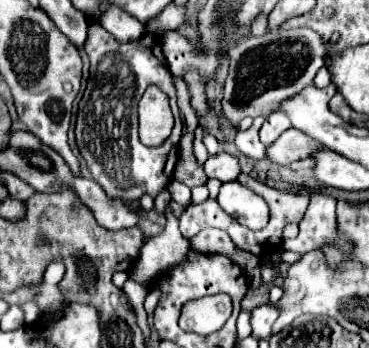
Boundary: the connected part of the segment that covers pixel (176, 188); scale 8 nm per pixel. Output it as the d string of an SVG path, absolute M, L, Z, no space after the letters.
M172 181L170 187L168 187L168 191L172 193L172 199L174 199L178 205L182 205L182 207L192 205L192 201L190 201L190 189L188 189L184 183Z

